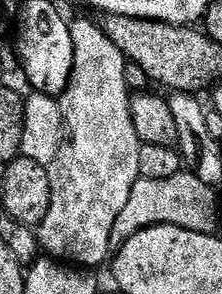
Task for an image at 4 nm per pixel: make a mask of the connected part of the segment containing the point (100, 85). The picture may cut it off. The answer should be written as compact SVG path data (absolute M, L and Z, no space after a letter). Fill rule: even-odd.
M73 18L68 28L74 43L74 61L68 87L58 99L66 138L61 142L54 161L46 167L50 181L50 205L46 217L38 225L38 238L41 248L51 258L84 269L96 269L104 258L109 258L114 221L118 221L118 213L122 213L129 200L130 189L134 189L136 180L140 178L138 153L142 144L136 136L129 111L130 92L123 76L126 64L123 53L112 44L101 26L96 24L95 27L88 19Z

